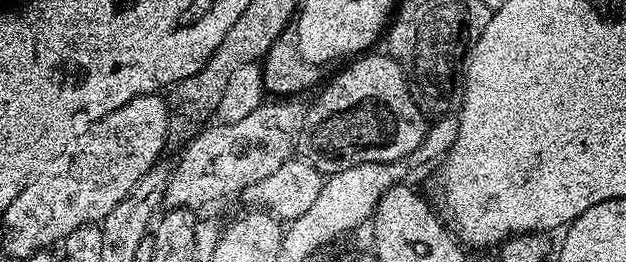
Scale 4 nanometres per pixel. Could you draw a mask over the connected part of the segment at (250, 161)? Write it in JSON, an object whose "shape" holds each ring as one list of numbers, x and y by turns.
{"shape":[[263,102,248,118,241,122,232,122,231,124,215,123,214,128,203,127,185,145,186,153,182,156,182,161,173,170,170,175,170,181,166,184,166,194,164,204,167,209,189,208,199,210,206,208,209,204,214,204,217,200,222,200,225,196,230,196,233,192,238,194,245,193,247,188,252,187,256,182,268,178,268,174,280,170,284,162,295,155,294,135,299,135,300,124,294,121,294,108,290,102]]}

